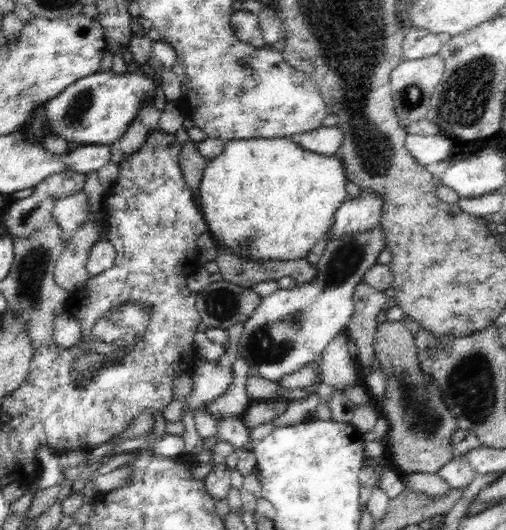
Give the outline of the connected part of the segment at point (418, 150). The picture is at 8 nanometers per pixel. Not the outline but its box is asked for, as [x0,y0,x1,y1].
[405,134,453,167]

